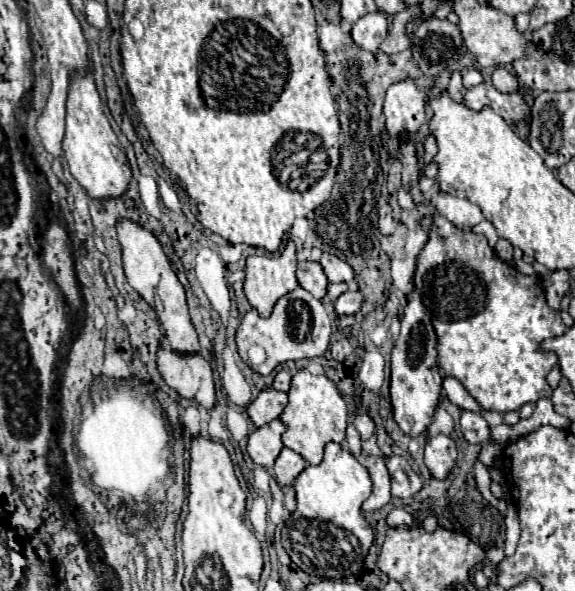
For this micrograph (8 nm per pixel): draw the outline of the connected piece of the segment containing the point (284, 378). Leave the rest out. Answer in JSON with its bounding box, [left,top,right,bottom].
[272,369,292,391]

